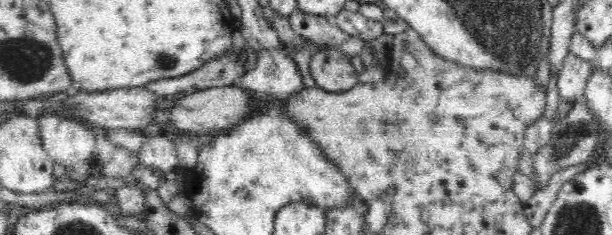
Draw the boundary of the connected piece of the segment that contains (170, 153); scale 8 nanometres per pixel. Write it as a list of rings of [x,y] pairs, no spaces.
[[[167,135],[148,138],[145,145],[136,152],[144,167],[150,167],[155,173],[169,177],[175,167],[179,166],[175,141]]]

